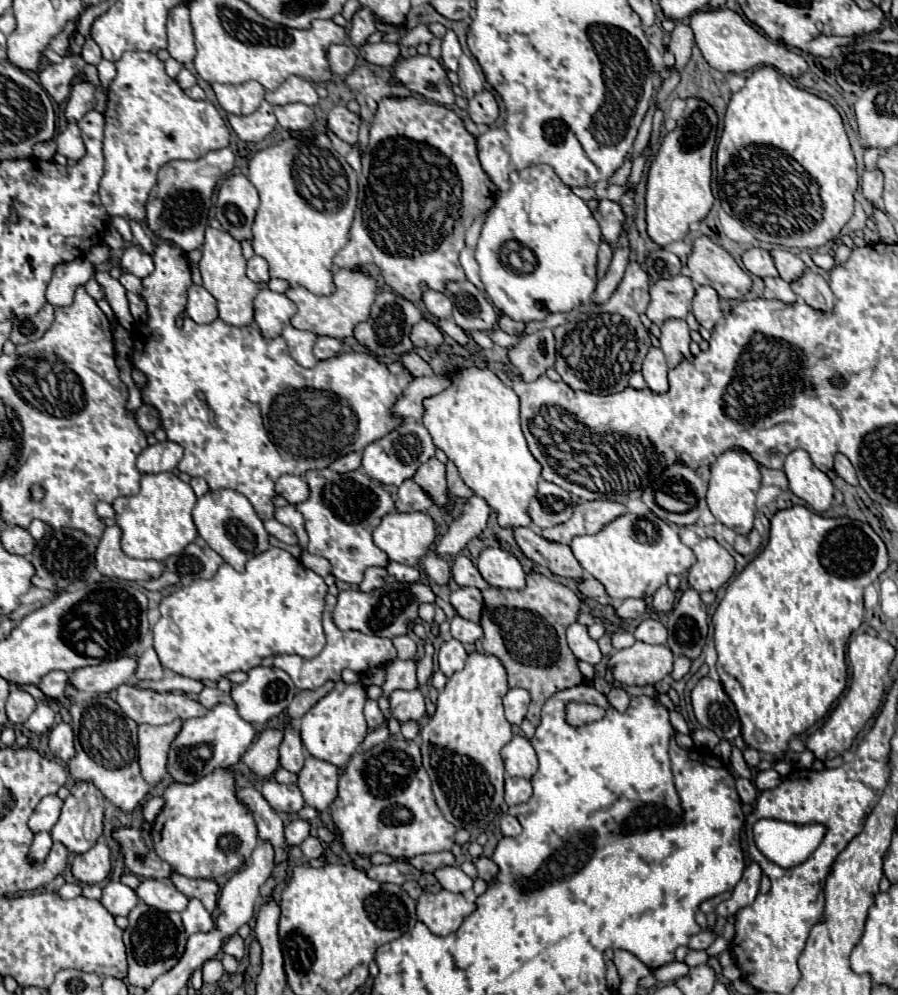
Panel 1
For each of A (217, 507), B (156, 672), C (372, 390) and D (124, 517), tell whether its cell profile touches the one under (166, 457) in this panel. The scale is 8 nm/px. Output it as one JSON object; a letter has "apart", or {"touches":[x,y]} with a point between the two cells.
{"A":"apart","B":"apart","C":{"touches":[178,445]},"D":{"touches":[156,473]}}

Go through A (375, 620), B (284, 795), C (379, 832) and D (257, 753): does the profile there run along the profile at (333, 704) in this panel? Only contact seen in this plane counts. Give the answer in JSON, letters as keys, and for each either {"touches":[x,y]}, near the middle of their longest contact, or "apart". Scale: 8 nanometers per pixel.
{"A":"apart","B":"apart","C":{"touches":[350,758]},"D":"apart"}

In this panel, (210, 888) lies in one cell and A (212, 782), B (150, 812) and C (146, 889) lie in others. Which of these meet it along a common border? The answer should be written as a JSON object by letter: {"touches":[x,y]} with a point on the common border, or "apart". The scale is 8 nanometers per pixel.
{"A":{"touches":[193,878]},"B":"apart","C":{"touches":[178,889]}}

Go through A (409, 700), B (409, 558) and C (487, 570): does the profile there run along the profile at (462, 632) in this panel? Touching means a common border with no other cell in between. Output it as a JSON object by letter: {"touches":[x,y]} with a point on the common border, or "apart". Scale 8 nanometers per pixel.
{"A":"apart","B":"apart","C":"apart"}

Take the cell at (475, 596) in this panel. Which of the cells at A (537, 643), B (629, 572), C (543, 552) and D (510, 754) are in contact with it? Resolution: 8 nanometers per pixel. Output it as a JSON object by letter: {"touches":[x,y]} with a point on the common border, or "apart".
{"A":{"touches":[483,607]},"B":"apart","C":"apart","D":"apart"}

